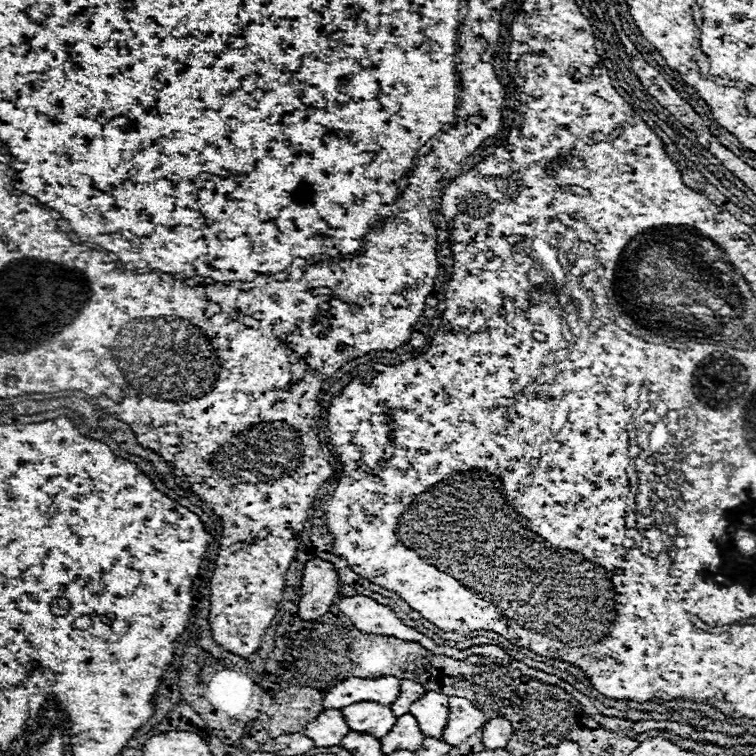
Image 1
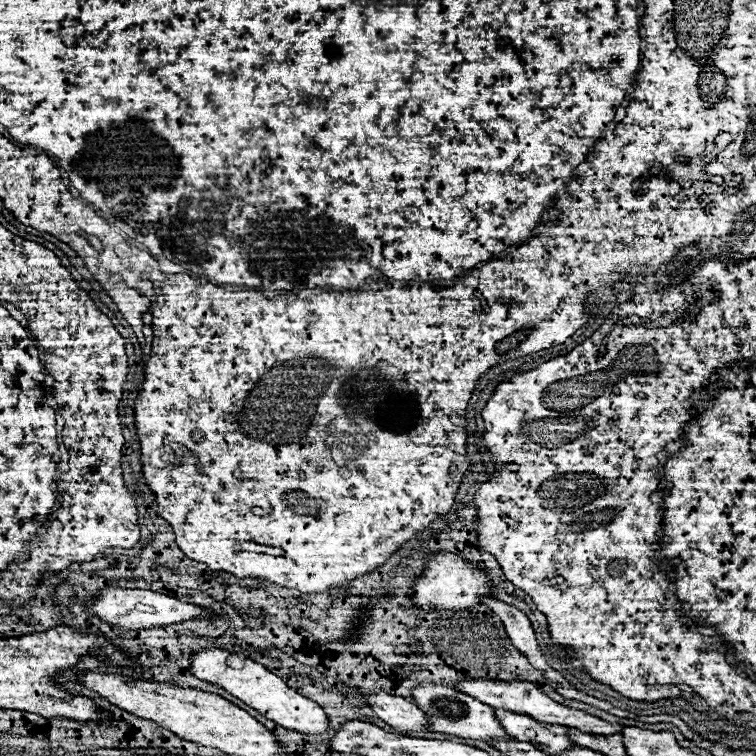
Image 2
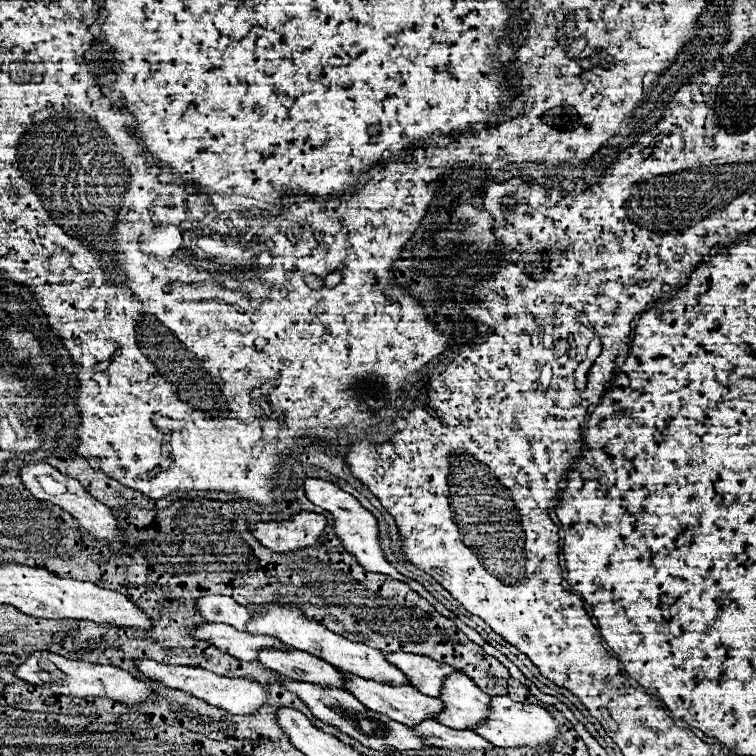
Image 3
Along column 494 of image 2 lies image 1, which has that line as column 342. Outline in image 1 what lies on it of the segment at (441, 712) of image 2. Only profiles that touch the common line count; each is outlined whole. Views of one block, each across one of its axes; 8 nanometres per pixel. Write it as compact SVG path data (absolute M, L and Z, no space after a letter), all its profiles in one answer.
M322 710L304 730L308 738L314 740L314 746L338 746L350 728L344 722L342 710Z

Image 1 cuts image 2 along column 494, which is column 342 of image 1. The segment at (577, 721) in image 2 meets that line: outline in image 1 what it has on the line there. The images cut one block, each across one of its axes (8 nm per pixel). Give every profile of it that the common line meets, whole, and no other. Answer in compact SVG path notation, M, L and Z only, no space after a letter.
M382 676L376 680L368 678L346 678L336 684L322 700L322 708L344 708L352 702L384 702L390 704L400 694L400 680L394 676Z

